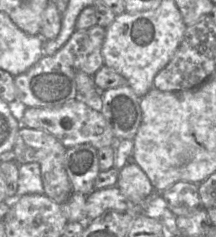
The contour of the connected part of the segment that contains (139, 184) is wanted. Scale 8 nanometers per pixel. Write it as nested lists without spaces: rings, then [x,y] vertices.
[[[133,161],[119,170],[117,187],[134,203],[144,204],[155,192],[149,178]]]

